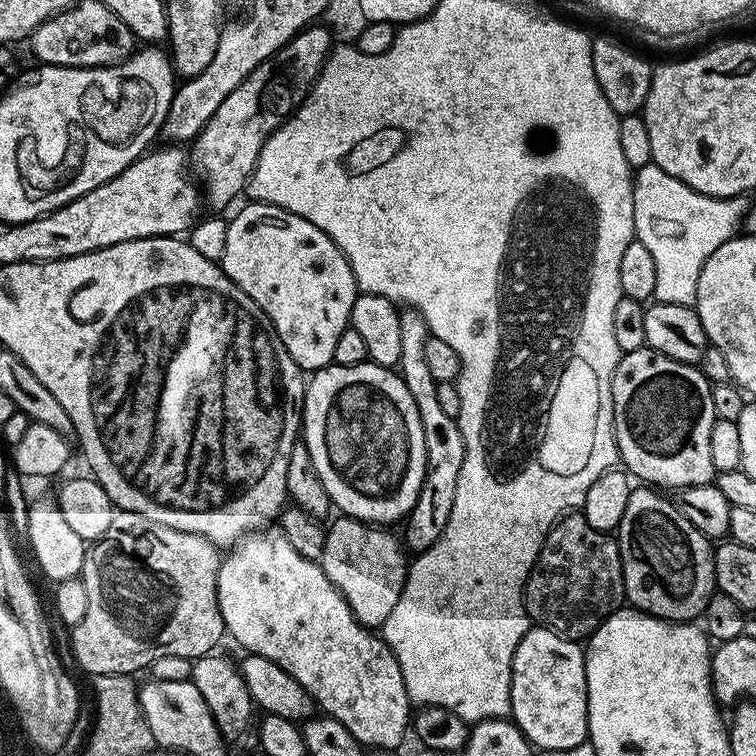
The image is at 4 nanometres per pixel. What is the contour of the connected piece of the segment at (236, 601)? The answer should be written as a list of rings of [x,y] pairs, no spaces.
[[[257,530],[249,532],[244,539],[237,540],[231,551],[221,559],[218,582],[216,583],[216,597],[218,598],[218,610],[222,614],[225,633],[229,637],[233,636],[245,648],[243,650],[245,653],[270,658],[270,662],[282,666],[282,670],[286,670],[286,674],[290,674],[290,678],[294,678],[310,693],[315,707],[323,715],[332,717],[340,722],[342,726],[346,726],[358,743],[367,746],[369,749],[399,749],[401,747],[400,743],[403,742],[404,735],[409,735],[410,732],[410,711],[408,712],[410,701],[406,690],[406,682],[402,678],[402,670],[398,666],[398,658],[394,658],[394,654],[388,648],[388,643],[377,635],[373,629],[366,628],[356,621],[346,598],[342,598],[342,594],[330,582],[330,578],[326,578],[326,574],[321,570],[319,563],[310,558],[302,558],[302,554],[298,554],[298,550],[294,550],[294,546],[290,546],[290,542],[286,542],[283,532],[279,530]]]

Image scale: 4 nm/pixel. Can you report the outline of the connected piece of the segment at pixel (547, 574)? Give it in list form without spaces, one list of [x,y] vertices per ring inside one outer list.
[[[582,514],[561,516],[548,532],[532,575],[524,586],[524,609],[528,612],[529,621],[533,625],[554,630],[568,640],[580,642],[591,636],[613,612],[620,611],[625,600],[619,543],[609,533],[594,530],[594,526],[590,526]]]

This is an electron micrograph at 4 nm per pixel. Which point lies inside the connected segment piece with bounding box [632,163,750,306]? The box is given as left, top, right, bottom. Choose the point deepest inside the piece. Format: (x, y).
(681, 227)

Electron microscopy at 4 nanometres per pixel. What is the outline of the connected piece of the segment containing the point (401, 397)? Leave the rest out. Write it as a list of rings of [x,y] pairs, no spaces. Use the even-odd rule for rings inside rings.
[[[371,362],[358,366],[331,363],[327,368],[315,369],[304,389],[302,443],[310,450],[314,470],[318,470],[337,513],[364,524],[392,526],[395,520],[403,521],[418,502],[426,478],[426,438],[422,438],[418,406],[414,406],[406,382],[393,369]]]

